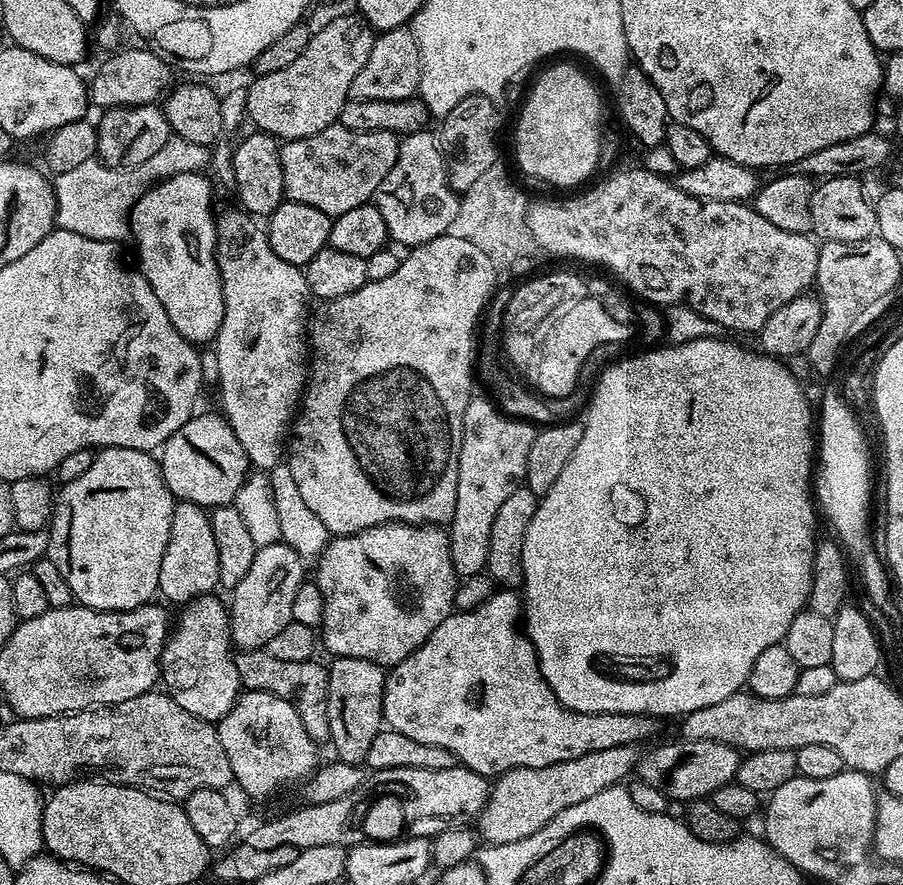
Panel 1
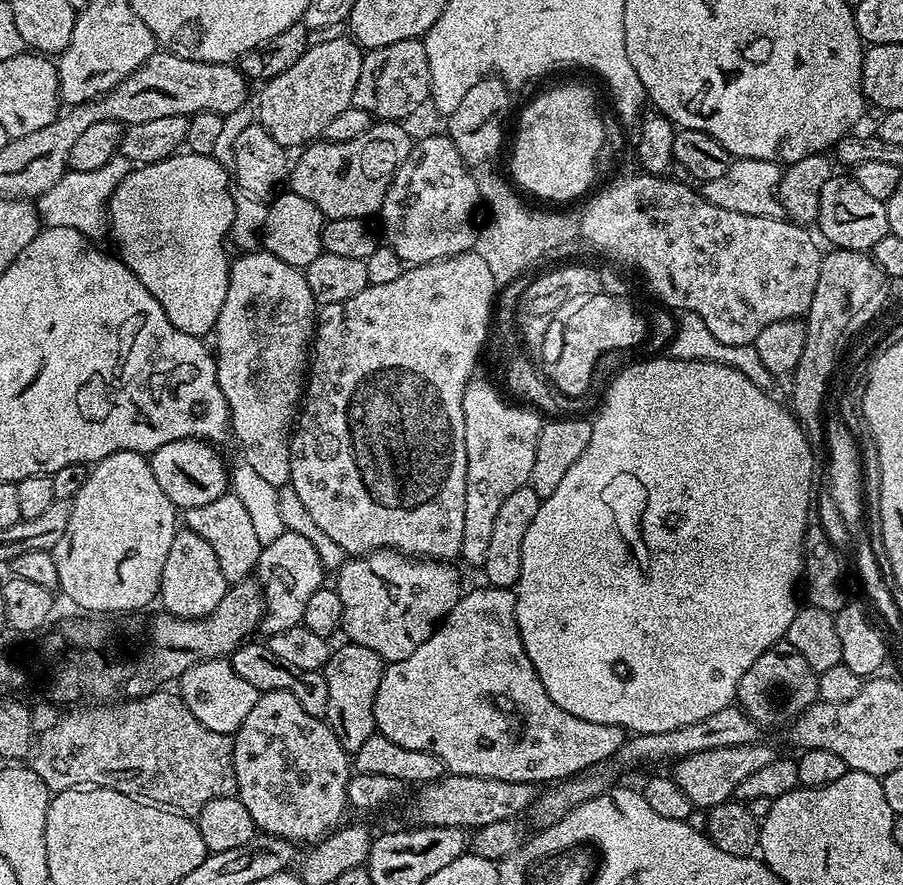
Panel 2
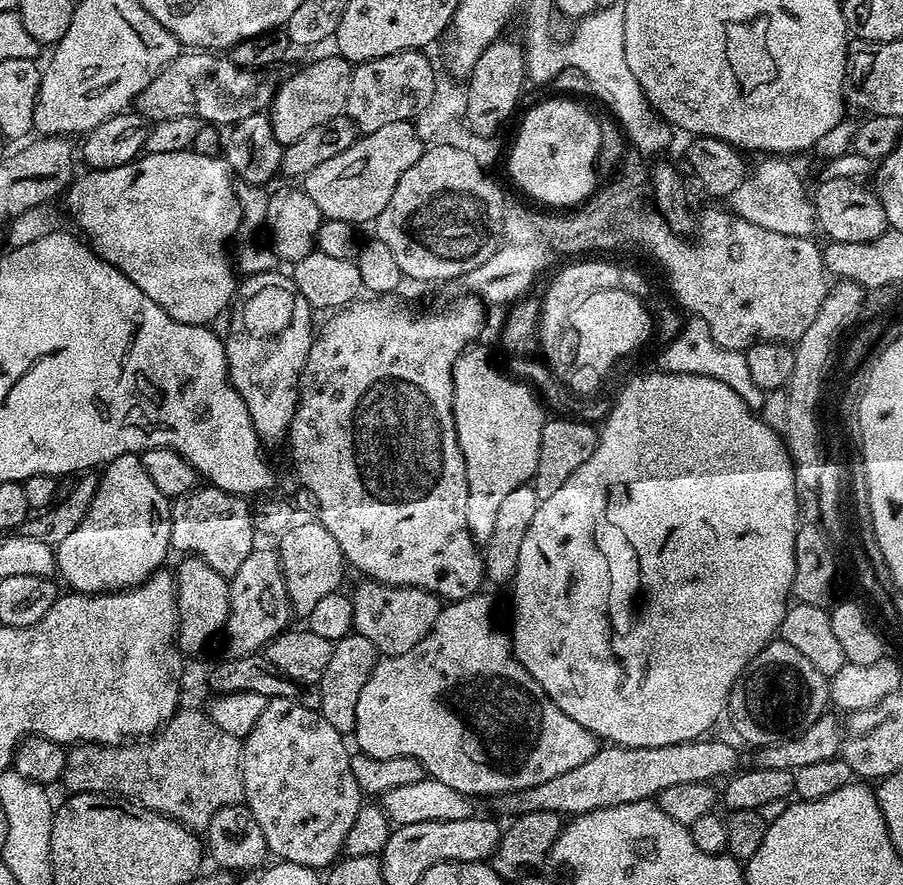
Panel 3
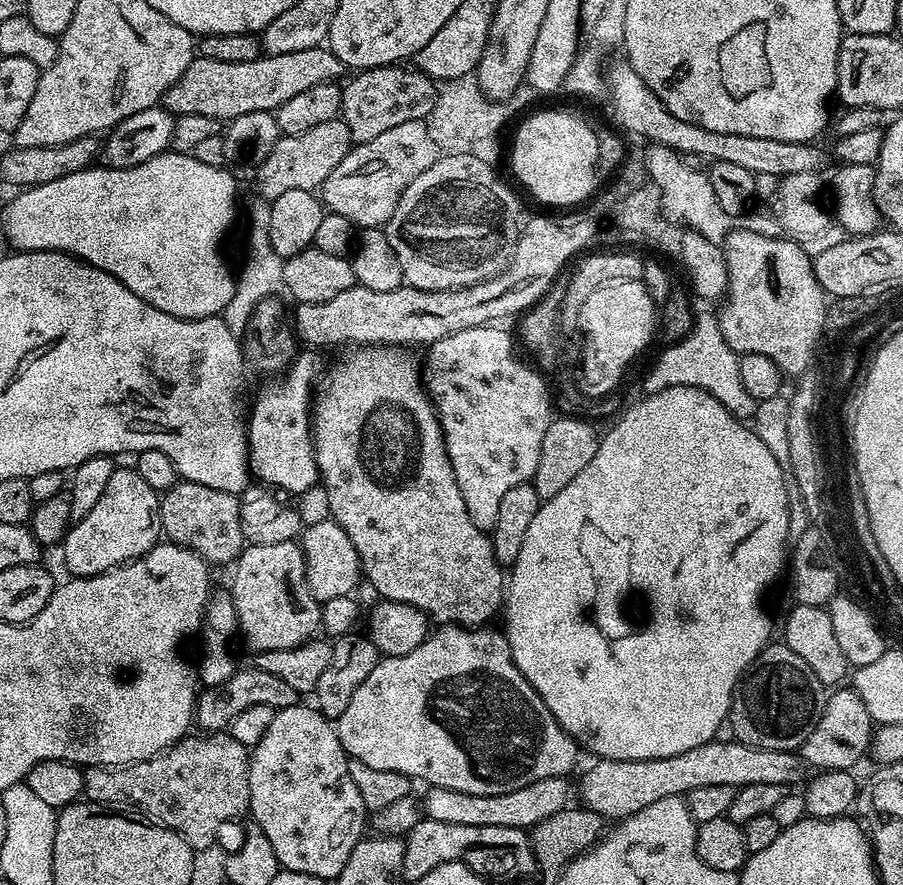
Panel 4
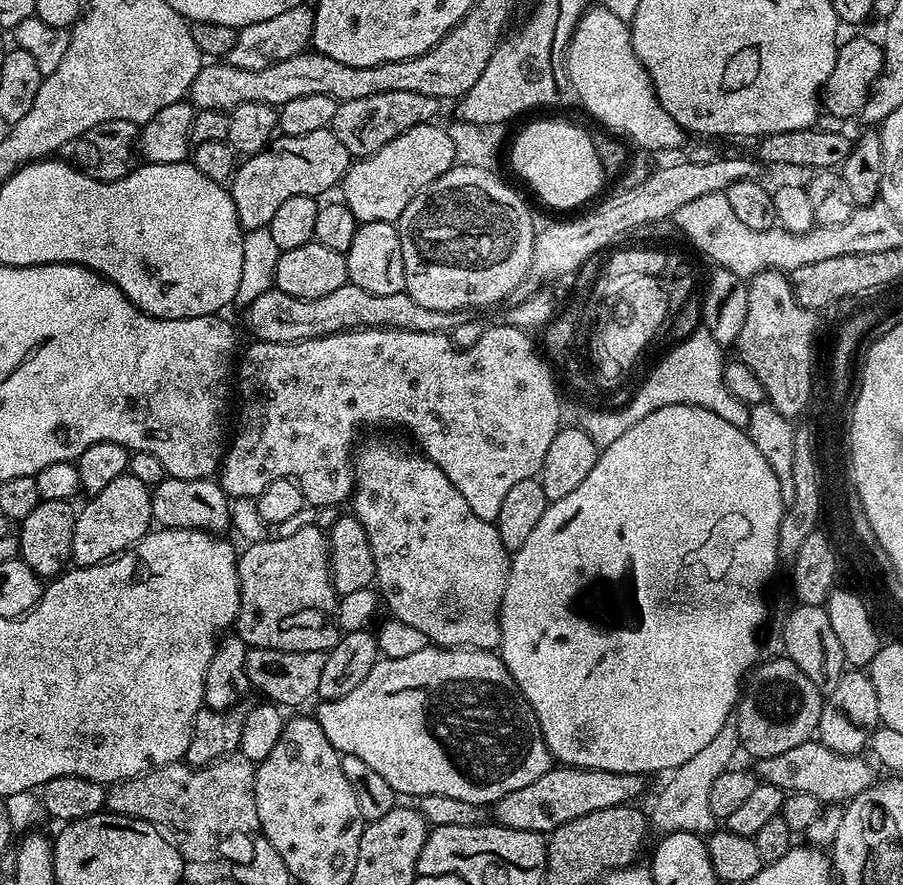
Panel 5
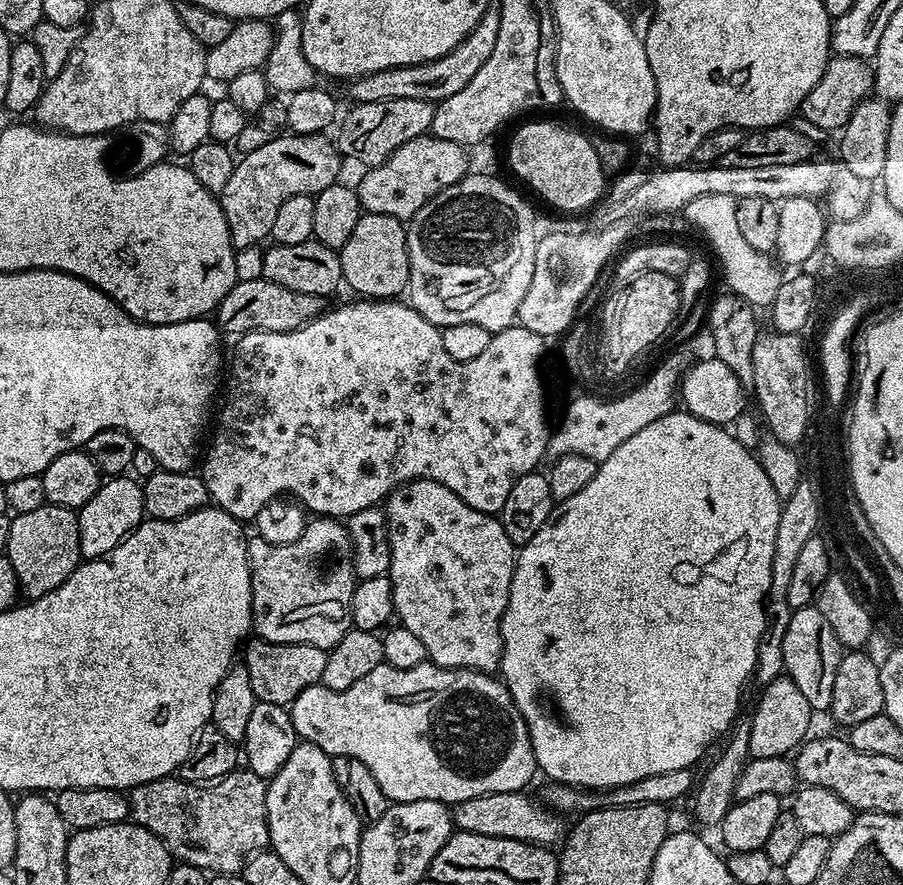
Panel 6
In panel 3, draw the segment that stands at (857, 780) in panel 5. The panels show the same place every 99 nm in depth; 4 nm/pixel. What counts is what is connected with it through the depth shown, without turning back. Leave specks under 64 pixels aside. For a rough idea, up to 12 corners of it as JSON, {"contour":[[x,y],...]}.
{"contour":[[724,740],[604,746],[542,786],[502,792],[515,818],[652,800],[737,771]]}

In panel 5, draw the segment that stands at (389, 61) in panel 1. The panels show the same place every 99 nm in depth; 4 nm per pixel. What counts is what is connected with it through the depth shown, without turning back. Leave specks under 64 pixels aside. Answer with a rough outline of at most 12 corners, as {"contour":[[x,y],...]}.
{"contour":[[410,90],[339,101],[331,129],[349,157],[435,121],[441,101]]}

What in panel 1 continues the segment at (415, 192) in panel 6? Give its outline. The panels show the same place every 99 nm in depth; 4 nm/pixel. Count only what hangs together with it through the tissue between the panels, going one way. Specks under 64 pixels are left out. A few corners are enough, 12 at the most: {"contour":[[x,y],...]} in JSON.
{"contour":[[338,122],[280,149],[285,197],[333,218],[375,197],[401,137]]}

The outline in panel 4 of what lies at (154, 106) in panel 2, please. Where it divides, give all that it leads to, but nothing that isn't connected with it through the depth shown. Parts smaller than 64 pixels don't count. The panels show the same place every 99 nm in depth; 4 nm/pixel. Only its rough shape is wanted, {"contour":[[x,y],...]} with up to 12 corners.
{"contour":[[326,46],[198,56],[162,102],[227,122],[274,112],[344,63]]}

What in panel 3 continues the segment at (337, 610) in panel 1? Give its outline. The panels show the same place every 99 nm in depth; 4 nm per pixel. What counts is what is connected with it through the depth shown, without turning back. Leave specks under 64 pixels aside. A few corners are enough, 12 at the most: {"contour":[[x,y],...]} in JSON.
{"contour":[[365,579],[353,629],[385,657],[414,650],[440,597]]}

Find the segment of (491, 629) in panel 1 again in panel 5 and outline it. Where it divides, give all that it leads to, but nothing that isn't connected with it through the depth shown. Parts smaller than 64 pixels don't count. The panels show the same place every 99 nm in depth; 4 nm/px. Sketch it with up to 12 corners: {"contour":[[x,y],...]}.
{"contour":[[486,648],[381,658],[317,705],[401,797],[492,806],[554,767]]}

